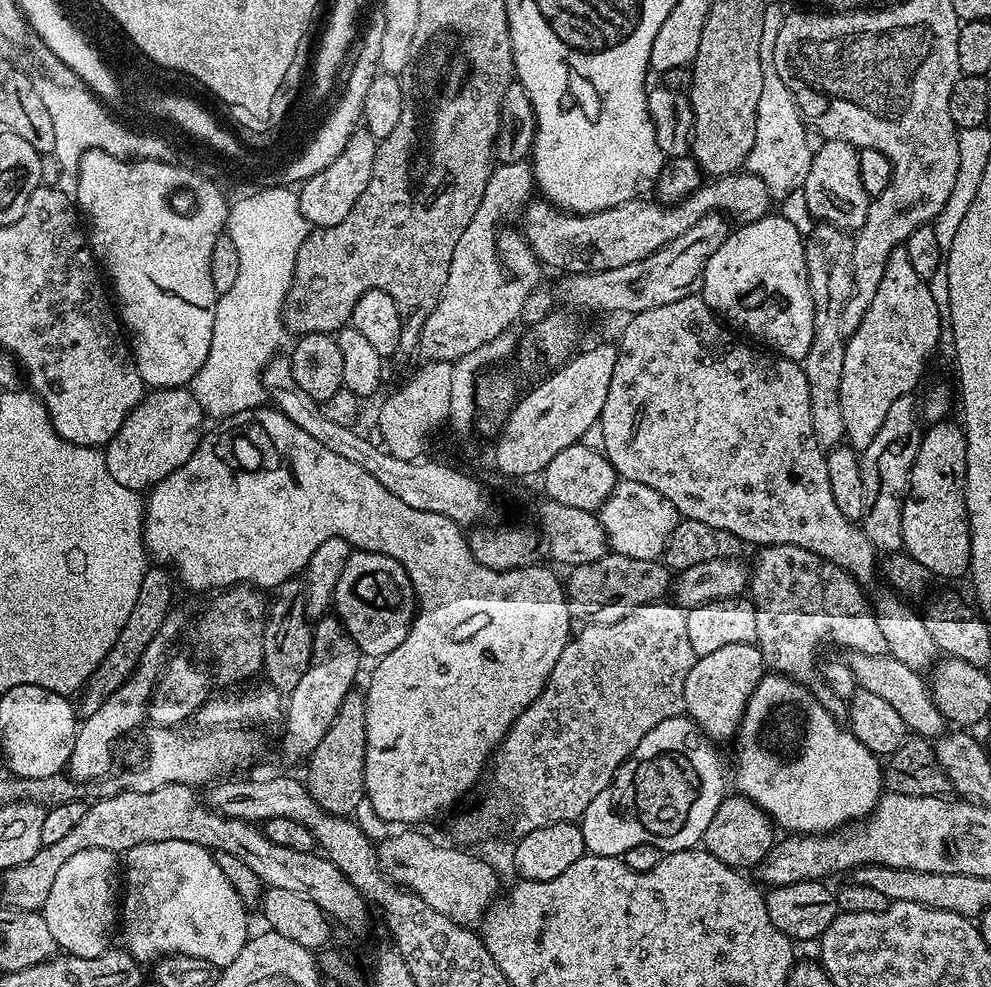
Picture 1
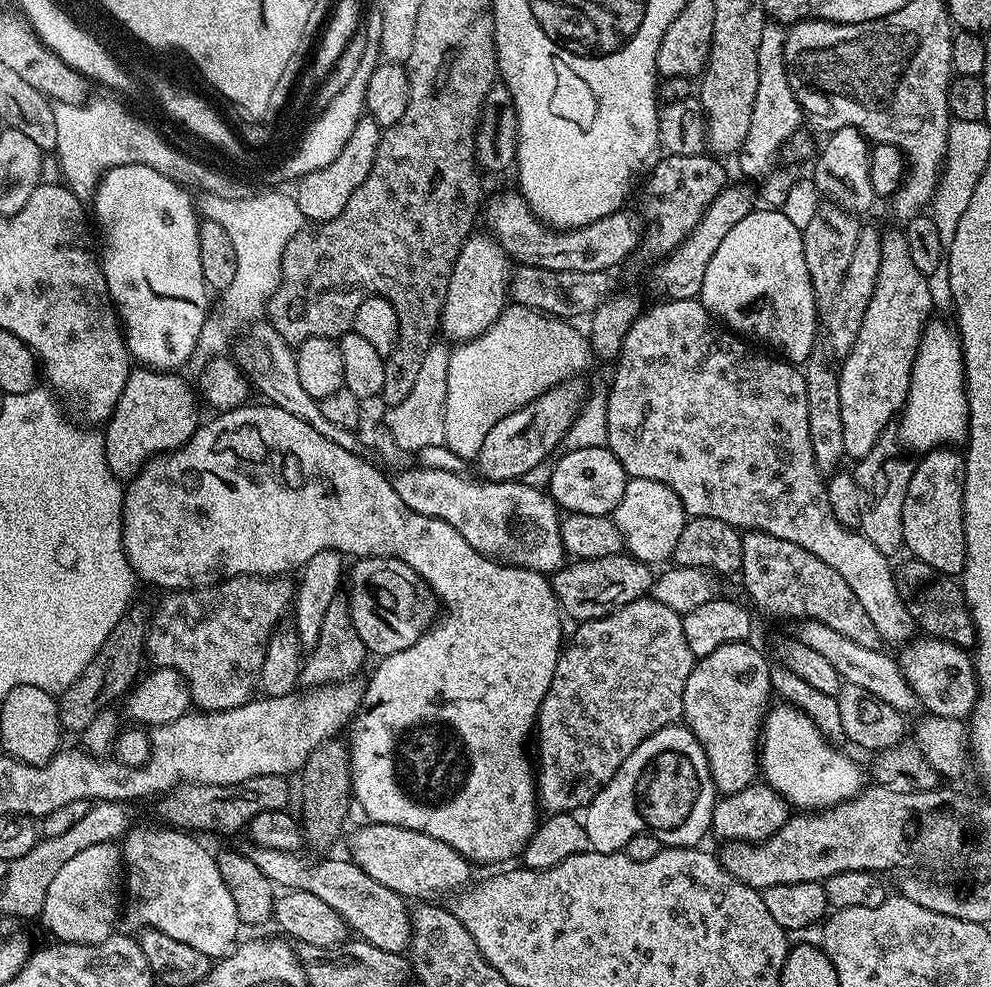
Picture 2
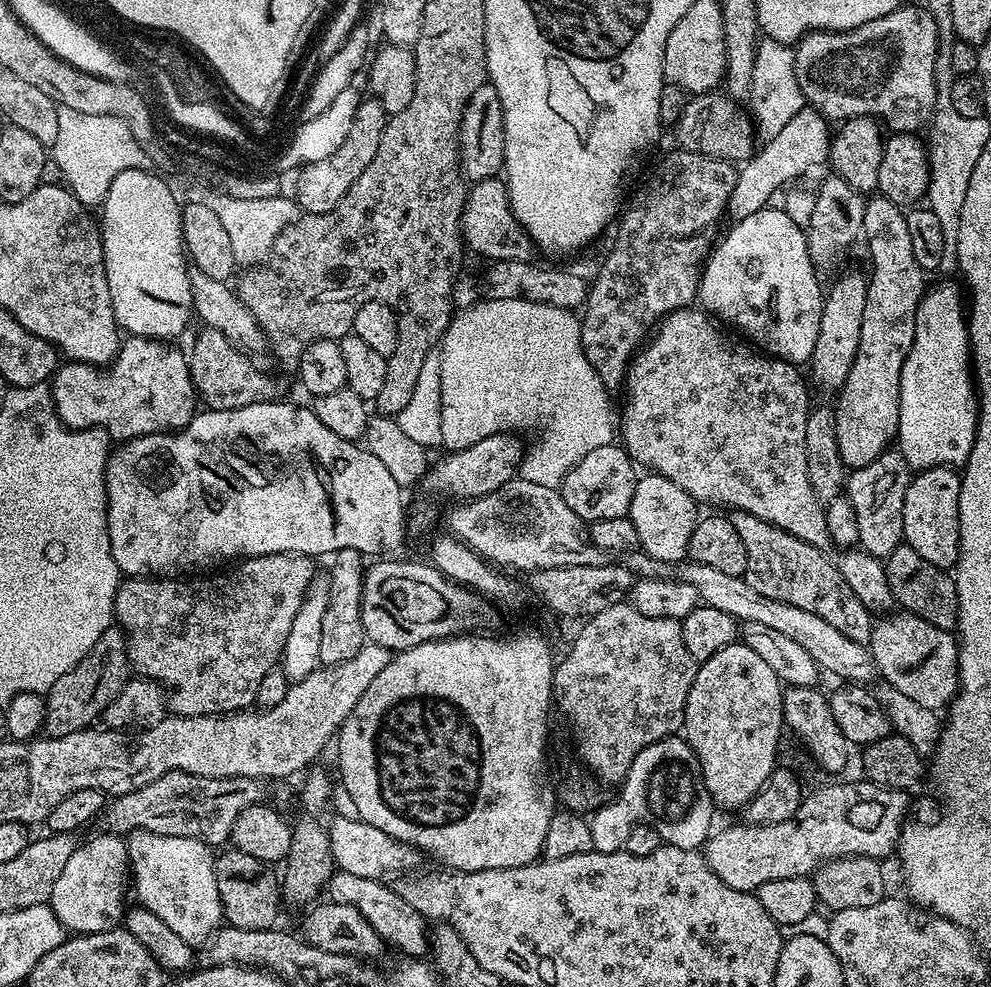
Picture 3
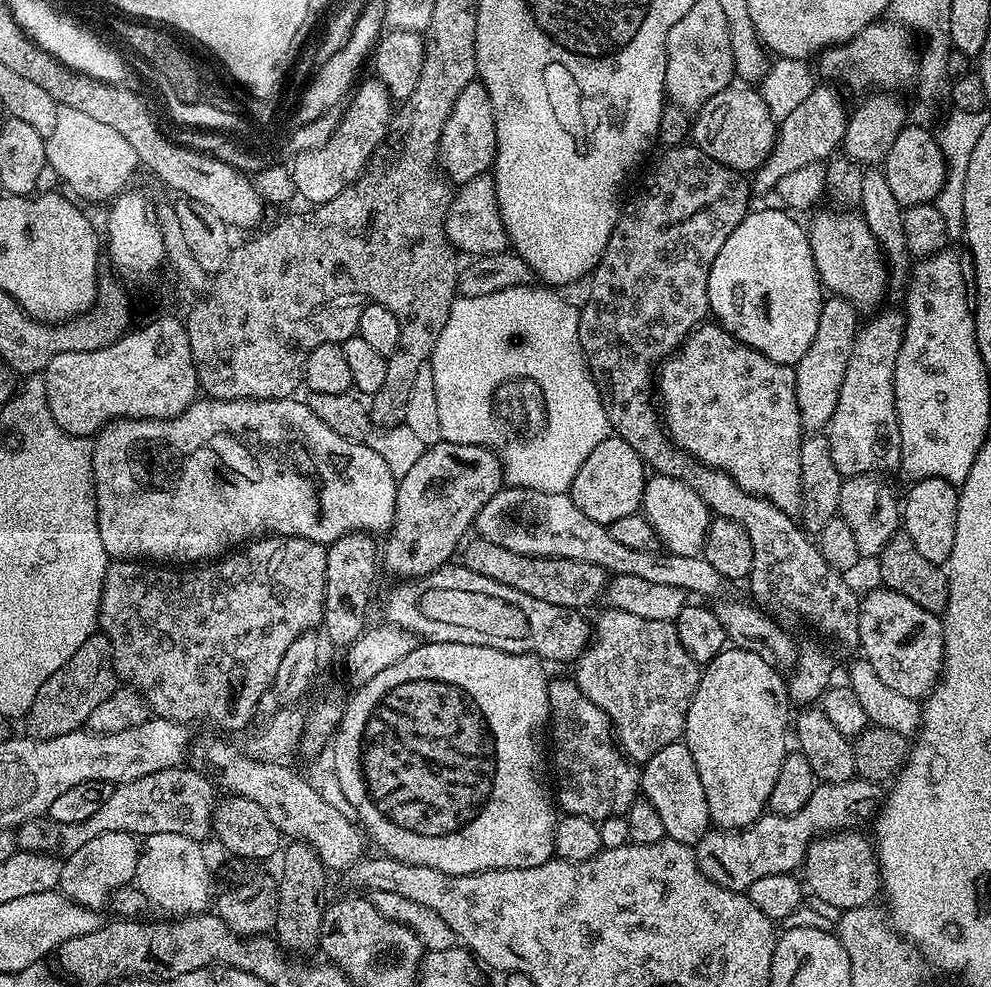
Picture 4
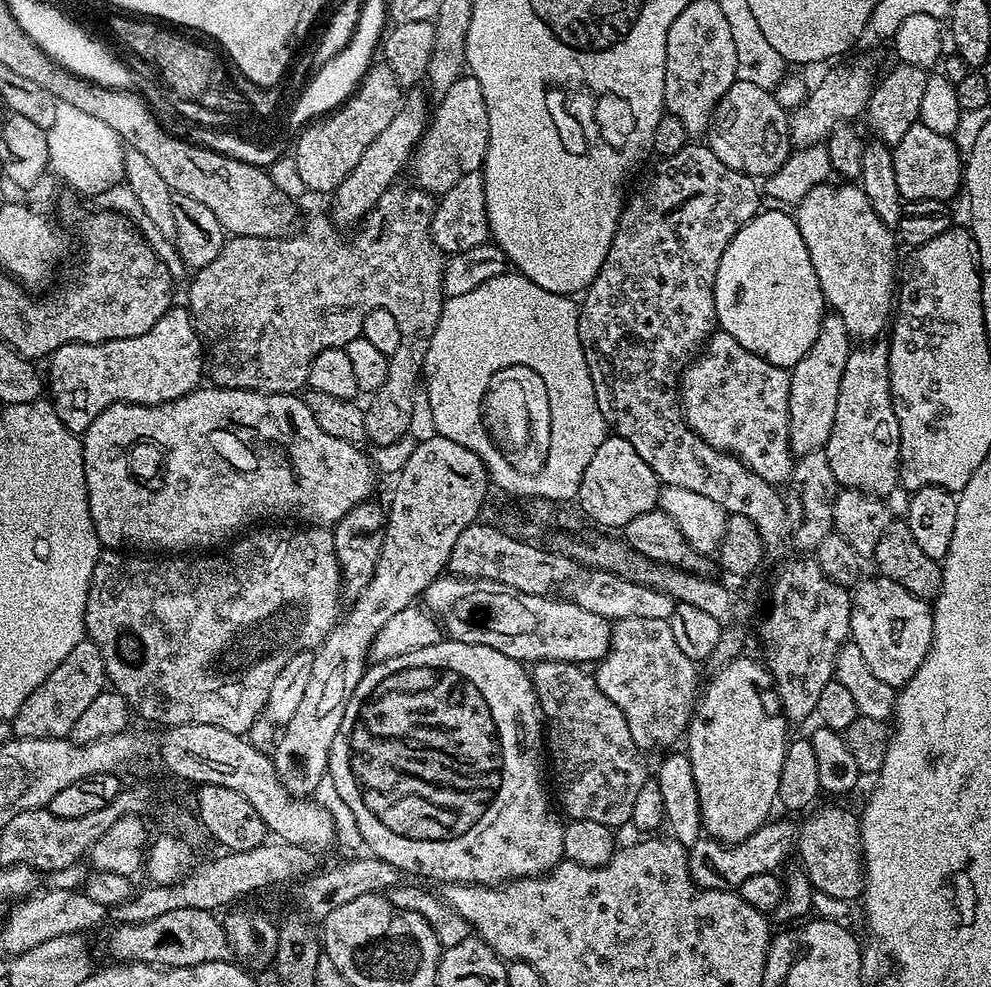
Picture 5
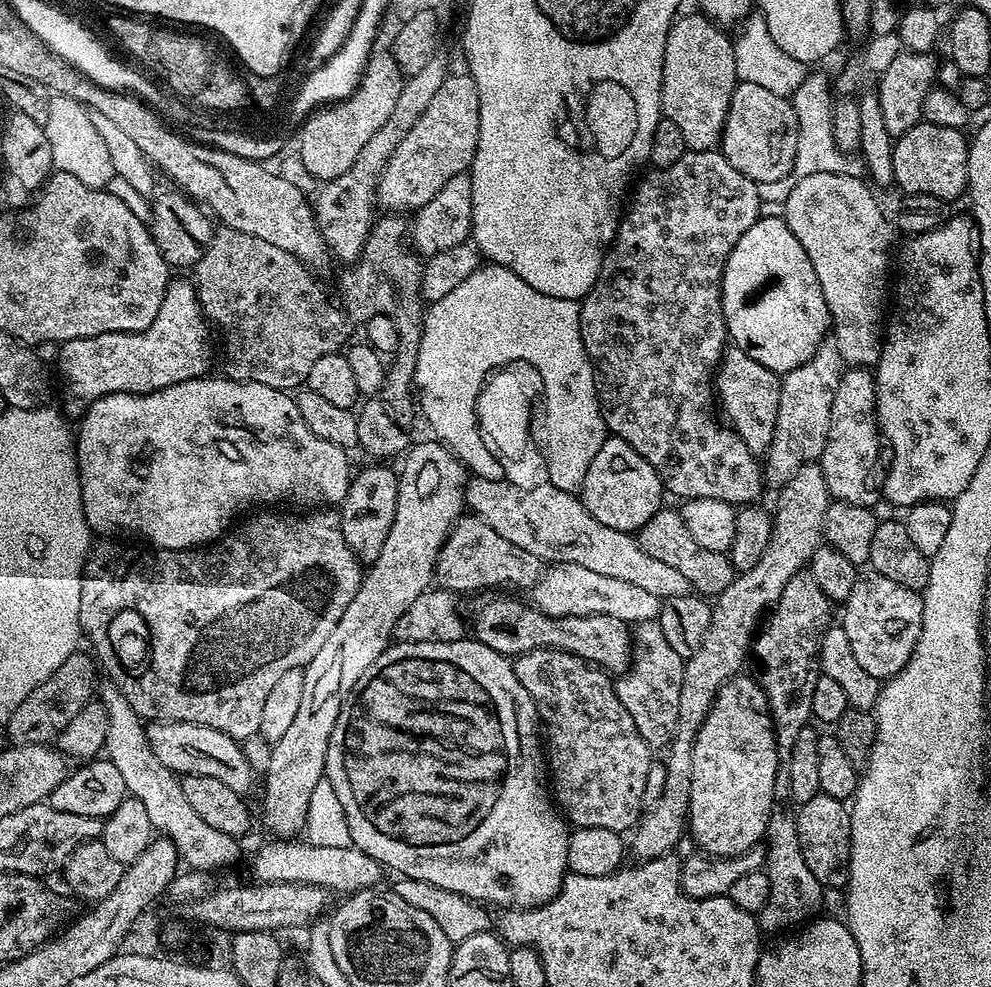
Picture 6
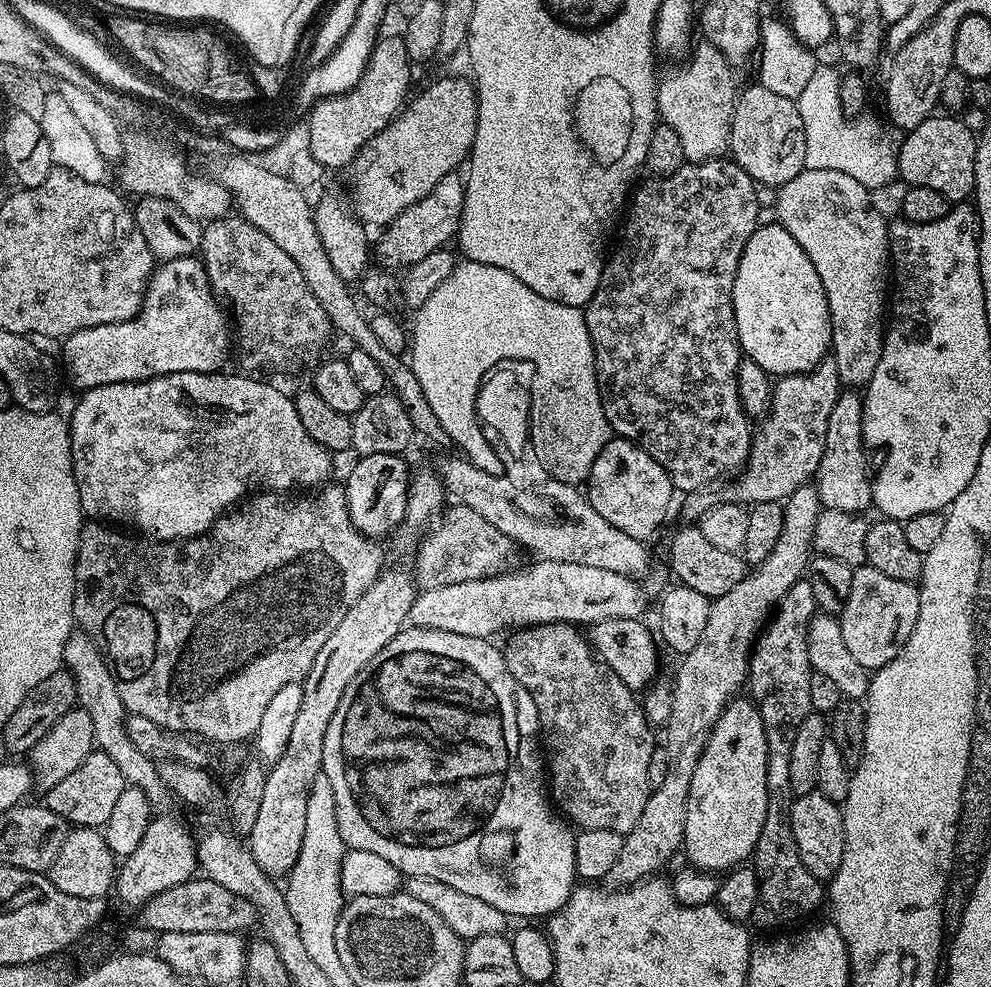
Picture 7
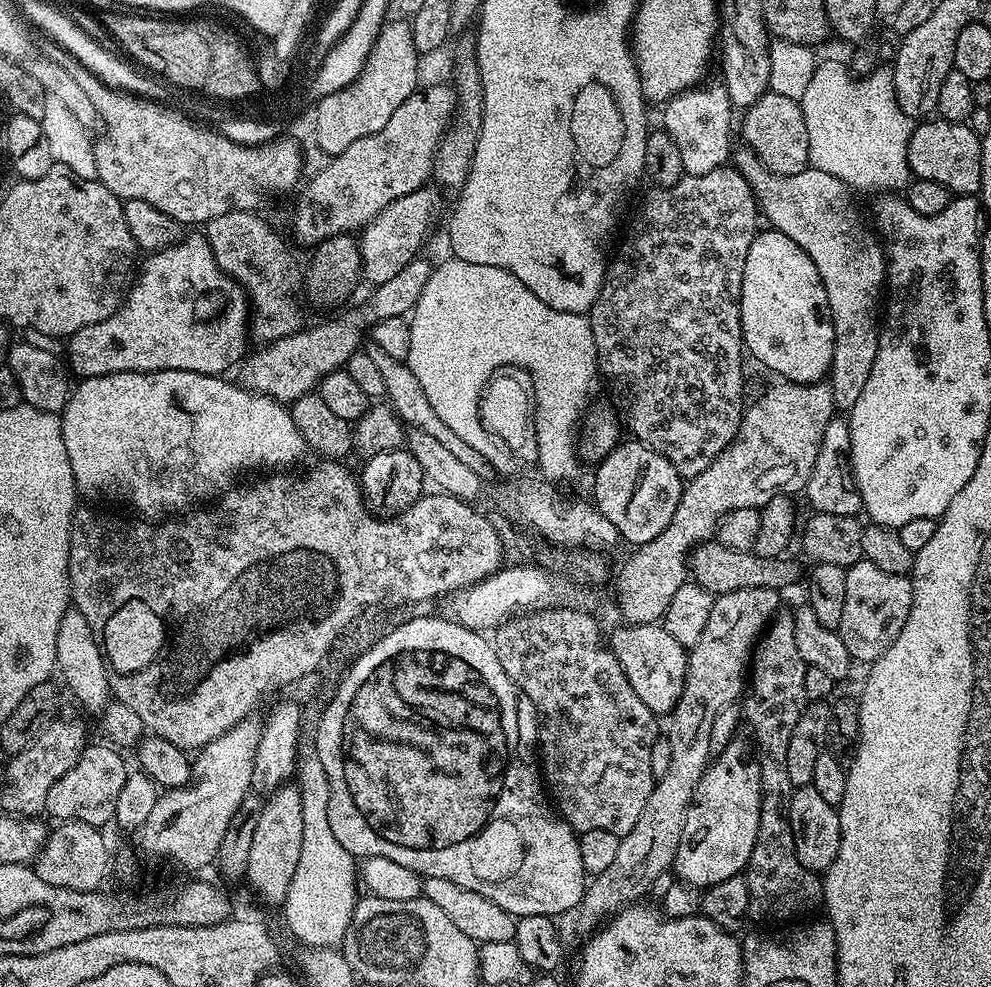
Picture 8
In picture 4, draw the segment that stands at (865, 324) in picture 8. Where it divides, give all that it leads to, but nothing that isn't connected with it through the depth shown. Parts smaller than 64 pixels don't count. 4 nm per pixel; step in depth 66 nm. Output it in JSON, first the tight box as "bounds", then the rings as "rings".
{"bounds":[807,211,890,313],"rings":[[[832,211],[836,212],[818,213],[812,220],[812,228],[810,224],[807,229],[820,283],[831,295],[841,296],[843,300],[852,303],[857,313],[871,313],[885,303],[884,291],[890,285],[890,269],[886,257],[859,211]]]}

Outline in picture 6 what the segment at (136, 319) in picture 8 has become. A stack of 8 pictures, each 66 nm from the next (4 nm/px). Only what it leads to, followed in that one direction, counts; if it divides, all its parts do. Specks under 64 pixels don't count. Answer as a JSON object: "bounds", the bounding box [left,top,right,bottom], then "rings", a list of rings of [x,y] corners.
{"bounds":[59,279,212,418],"rings":[[[173,279],[162,298],[158,318],[146,330],[74,338],[59,345],[60,376],[72,399],[65,402],[63,411],[79,418],[88,405],[106,394],[161,392],[166,386],[209,375],[212,340],[208,332],[210,325],[200,309],[195,283],[191,279]]]}

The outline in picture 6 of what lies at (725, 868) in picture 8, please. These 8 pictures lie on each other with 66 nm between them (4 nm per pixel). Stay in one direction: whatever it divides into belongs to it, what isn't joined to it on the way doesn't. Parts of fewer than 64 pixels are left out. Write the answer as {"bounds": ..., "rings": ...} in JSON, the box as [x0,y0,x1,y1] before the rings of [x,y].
{"bounds":[686,674,782,856],"rings":[[[737,674],[731,680],[727,680],[720,687],[716,695],[716,701],[710,706],[710,714],[706,714],[706,722],[698,730],[696,740],[692,744],[692,769],[690,770],[690,802],[688,803],[688,815],[686,817],[687,827],[692,832],[692,840],[695,847],[709,856],[737,856],[743,852],[749,852],[751,848],[757,847],[765,839],[764,831],[772,820],[772,799],[776,796],[776,770],[781,769],[782,757],[776,749],[776,732],[772,729],[772,711],[768,708],[768,699],[764,689],[760,687],[759,679],[752,680],[745,674]]]}

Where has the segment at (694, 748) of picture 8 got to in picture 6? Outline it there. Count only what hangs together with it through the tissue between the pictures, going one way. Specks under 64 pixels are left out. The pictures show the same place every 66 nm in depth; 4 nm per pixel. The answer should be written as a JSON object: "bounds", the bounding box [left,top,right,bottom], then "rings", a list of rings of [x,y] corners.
{"bounds":[630,463,830,861],"rings":[[[819,463],[804,464],[794,474],[794,478],[787,480],[779,489],[780,497],[776,500],[776,512],[772,516],[772,537],[766,546],[766,554],[762,554],[760,561],[751,570],[746,570],[733,575],[730,586],[722,590],[715,597],[712,604],[712,617],[710,618],[710,630],[706,632],[706,638],[702,640],[702,646],[687,657],[684,665],[684,678],[682,680],[682,699],[678,702],[678,726],[672,736],[672,742],[666,752],[668,773],[666,774],[666,790],[662,790],[662,798],[654,802],[641,815],[634,831],[630,836],[630,852],[637,861],[653,860],[658,856],[667,856],[673,851],[672,847],[680,840],[680,835],[686,832],[686,817],[688,815],[688,803],[690,802],[690,770],[692,769],[692,744],[696,740],[698,730],[702,722],[706,722],[706,714],[710,714],[710,706],[716,701],[718,690],[727,680],[741,671],[744,659],[749,659],[753,639],[758,631],[758,625],[762,617],[775,604],[776,599],[786,590],[786,582],[794,578],[794,574],[805,571],[812,560],[814,550],[822,547],[824,540],[824,519],[830,503],[830,497],[826,490],[826,478],[822,478],[822,470]]]}

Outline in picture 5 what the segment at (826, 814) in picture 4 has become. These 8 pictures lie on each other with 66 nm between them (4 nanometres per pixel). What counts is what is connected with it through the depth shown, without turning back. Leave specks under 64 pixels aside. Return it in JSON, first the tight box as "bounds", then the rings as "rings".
{"bounds":[687,819,798,892],"rings":[[[773,819],[764,824],[757,832],[750,834],[740,844],[723,844],[720,840],[701,838],[693,844],[687,845],[688,869],[690,878],[700,888],[710,890],[722,890],[731,892],[739,890],[746,878],[776,872],[784,864],[788,855],[793,855],[798,844],[798,832],[795,827],[791,828],[784,820]]]}

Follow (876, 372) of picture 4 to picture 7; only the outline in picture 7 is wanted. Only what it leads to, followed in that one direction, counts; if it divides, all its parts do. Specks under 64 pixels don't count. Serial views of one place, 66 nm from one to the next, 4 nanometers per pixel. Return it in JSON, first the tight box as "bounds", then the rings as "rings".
{"bounds":[814,390,873,514],"rings":[[[856,390],[841,391],[834,402],[834,410],[830,410],[830,418],[826,422],[826,450],[822,450],[822,462],[818,462],[814,477],[814,487],[824,508],[864,514],[867,508],[873,507],[869,453],[862,434],[863,413],[864,402]]]}

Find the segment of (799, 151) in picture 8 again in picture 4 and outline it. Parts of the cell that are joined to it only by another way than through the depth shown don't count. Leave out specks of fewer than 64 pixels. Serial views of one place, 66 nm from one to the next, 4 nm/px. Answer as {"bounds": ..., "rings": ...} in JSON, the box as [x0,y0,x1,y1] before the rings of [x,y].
{"bounds":[690,86,778,174],"rings":[[[729,86],[710,102],[695,109],[690,124],[690,140],[710,158],[722,162],[741,174],[755,173],[766,162],[776,147],[778,120],[772,116],[763,100],[763,94],[752,86]]]}

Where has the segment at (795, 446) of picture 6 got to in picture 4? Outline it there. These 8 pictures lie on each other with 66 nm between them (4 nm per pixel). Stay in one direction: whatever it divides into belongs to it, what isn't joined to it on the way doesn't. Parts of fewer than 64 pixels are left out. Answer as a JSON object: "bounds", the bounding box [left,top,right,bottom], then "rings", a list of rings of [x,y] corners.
{"bounds":[794,295,858,434],"rings":[[[829,295],[818,314],[818,331],[814,333],[814,342],[810,342],[810,350],[806,350],[806,354],[802,354],[802,358],[794,366],[800,423],[809,433],[816,434],[827,429],[830,418],[834,414],[834,406],[838,406],[838,390],[842,390],[842,378],[846,378],[846,366],[850,366],[850,350],[854,350],[856,341],[858,331],[856,319],[858,313],[852,303],[843,300],[841,296]]]}

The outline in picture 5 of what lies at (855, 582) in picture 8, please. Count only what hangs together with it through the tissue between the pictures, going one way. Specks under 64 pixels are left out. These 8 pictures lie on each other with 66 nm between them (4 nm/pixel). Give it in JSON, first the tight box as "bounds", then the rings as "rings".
{"bounds":[850,574,932,689],"rings":[[[879,574],[861,579],[851,593],[850,610],[851,643],[862,650],[866,666],[874,678],[886,682],[891,688],[901,689],[922,666],[932,648],[932,609],[929,601],[920,600],[898,582]]]}

